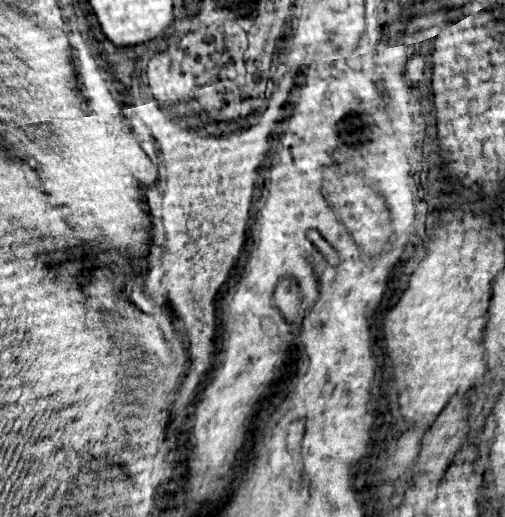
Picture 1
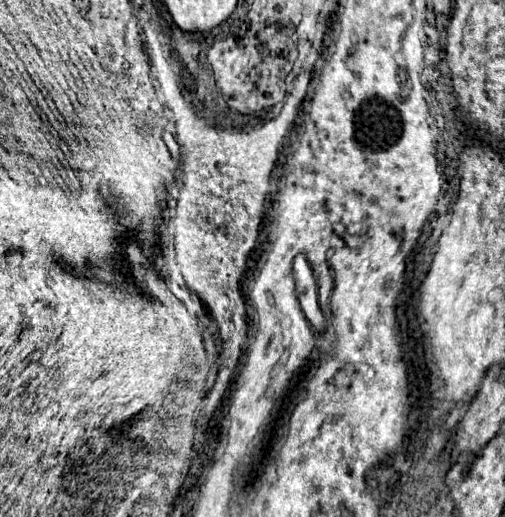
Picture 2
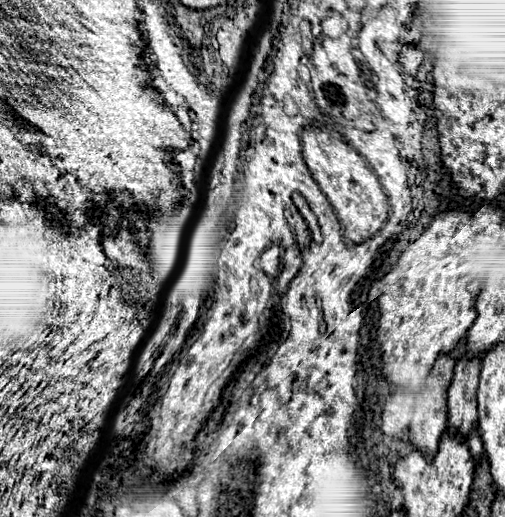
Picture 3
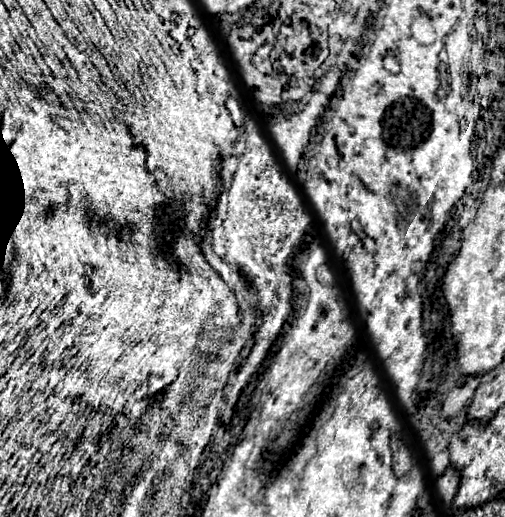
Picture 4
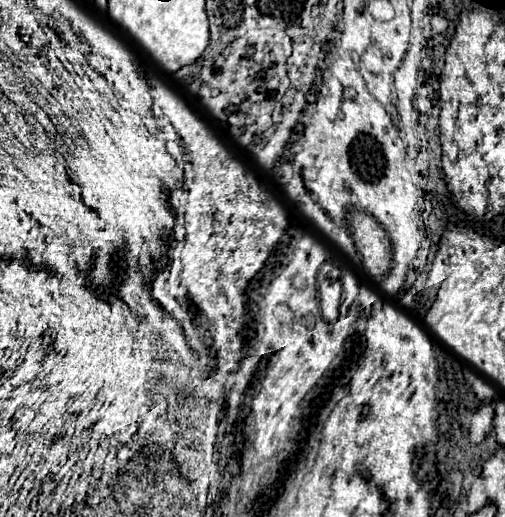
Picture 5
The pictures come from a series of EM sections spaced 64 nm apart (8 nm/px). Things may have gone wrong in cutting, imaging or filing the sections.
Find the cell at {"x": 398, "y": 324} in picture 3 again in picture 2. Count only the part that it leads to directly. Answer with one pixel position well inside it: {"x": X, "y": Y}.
{"x": 470, "y": 292}

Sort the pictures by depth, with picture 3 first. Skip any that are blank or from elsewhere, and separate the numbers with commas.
3, 1, 5, 4, 2

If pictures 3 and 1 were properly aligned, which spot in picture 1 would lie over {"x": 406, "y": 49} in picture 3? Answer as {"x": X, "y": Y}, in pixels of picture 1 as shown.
{"x": 409, "y": 61}

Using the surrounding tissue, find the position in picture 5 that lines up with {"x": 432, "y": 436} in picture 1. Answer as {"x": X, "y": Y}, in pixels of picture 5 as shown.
{"x": 498, "y": 422}

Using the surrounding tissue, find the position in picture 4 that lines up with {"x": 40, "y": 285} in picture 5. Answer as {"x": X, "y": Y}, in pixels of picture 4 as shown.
{"x": 75, "y": 225}

